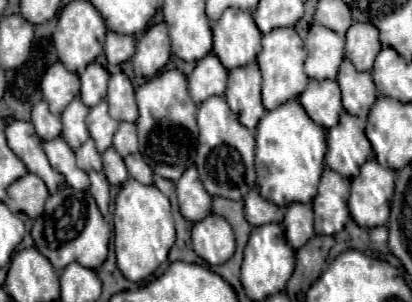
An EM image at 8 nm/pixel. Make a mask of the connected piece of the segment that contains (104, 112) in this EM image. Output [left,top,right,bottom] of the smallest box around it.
[86,100,118,154]

